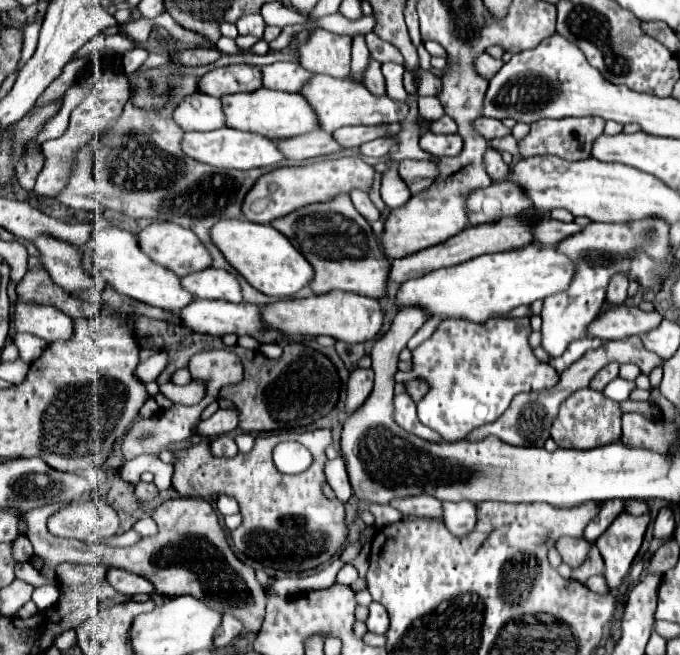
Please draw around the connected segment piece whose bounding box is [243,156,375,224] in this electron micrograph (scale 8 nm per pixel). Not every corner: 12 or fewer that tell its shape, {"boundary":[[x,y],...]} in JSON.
{"boundary":[[357,156],[271,170],[245,194],[243,218],[269,224],[351,188],[375,170]]}

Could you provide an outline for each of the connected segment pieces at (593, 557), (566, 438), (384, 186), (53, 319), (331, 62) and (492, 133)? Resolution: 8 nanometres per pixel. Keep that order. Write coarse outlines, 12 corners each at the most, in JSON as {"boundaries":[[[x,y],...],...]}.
{"boundaries":[[[591,542],[585,562],[573,570],[571,578],[587,582],[603,574],[603,558]],[[583,388],[553,422],[559,448],[621,438],[619,404]],[[397,162],[381,180],[381,198],[389,208],[399,208],[411,198],[397,174]],[[17,302],[13,326],[69,340],[73,320],[53,306]],[[317,28],[299,46],[315,74],[351,78],[351,38]],[[487,117],[475,120],[477,132],[487,141],[503,138],[511,130],[500,120]]]}

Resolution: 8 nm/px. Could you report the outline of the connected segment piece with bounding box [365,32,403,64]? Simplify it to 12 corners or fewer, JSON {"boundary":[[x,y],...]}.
{"boundary":[[373,32],[365,34],[371,58],[403,64],[401,52]]}

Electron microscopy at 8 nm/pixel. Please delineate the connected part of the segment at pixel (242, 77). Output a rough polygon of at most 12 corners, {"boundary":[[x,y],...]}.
{"boundary":[[247,64],[213,68],[197,80],[215,98],[261,88],[261,70]]}

